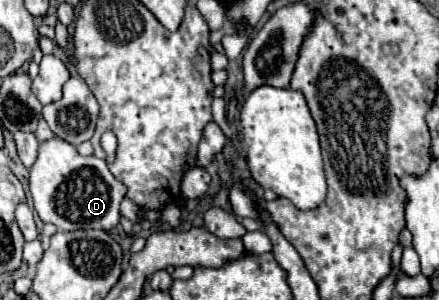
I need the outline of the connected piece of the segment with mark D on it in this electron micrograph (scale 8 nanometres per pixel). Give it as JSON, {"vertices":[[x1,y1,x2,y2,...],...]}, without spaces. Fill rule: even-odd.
{"vertices":[[52,137,42,141,38,147,38,159,30,167,30,193,34,209,44,223,54,223,58,229,104,229,112,231,120,219,120,203,126,197,128,187,112,177,108,163,94,155,84,157,78,149,60,139]]}

